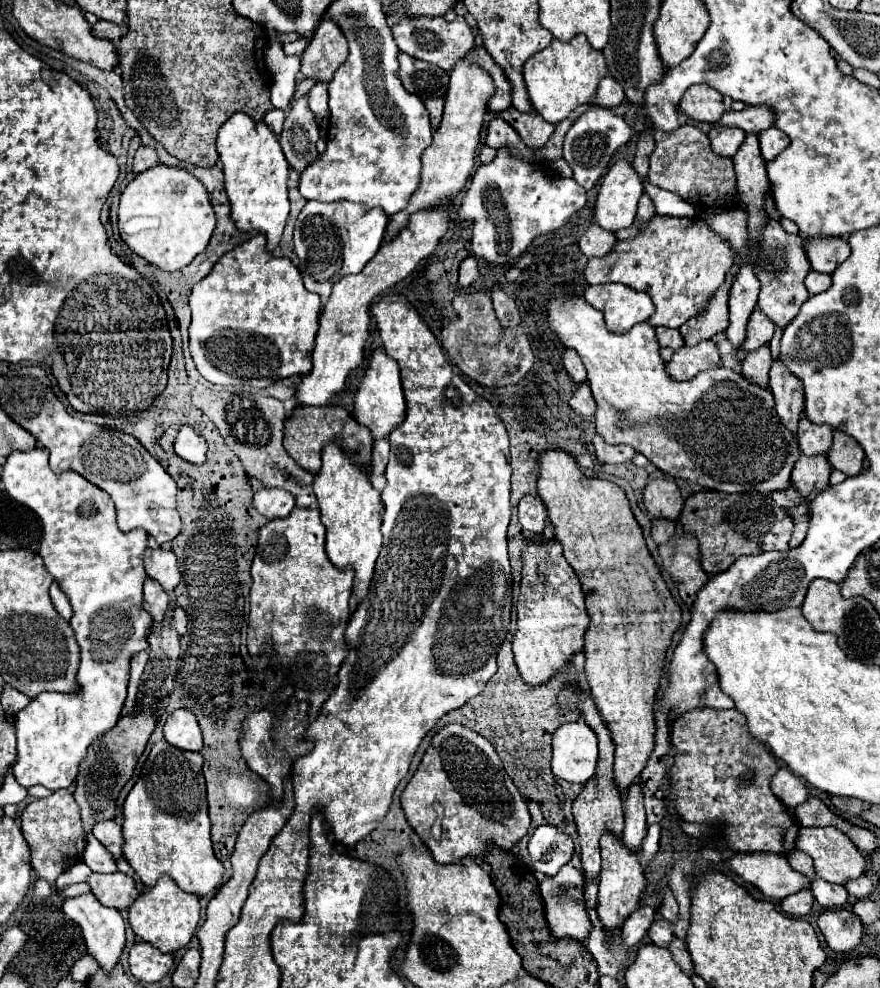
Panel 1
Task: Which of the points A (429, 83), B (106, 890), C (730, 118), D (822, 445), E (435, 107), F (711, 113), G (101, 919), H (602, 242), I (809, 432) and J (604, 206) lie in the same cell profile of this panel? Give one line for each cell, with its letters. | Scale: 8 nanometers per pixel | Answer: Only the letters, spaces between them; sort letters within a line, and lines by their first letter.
A
B
C
D I
E
F
G
H
J

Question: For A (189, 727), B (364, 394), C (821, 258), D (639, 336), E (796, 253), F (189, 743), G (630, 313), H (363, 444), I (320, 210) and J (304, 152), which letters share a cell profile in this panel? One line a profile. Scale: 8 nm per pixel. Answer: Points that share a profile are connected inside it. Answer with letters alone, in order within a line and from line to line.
A F
B
C
D
E
G
H
I
J

